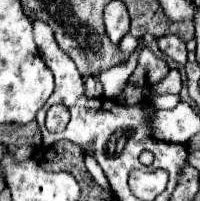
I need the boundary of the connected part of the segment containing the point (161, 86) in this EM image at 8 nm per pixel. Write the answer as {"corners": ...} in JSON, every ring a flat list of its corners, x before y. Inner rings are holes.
{"corners":[[172,69,160,82,153,85,152,92,155,95,179,94,184,86,184,82,178,70]]}

